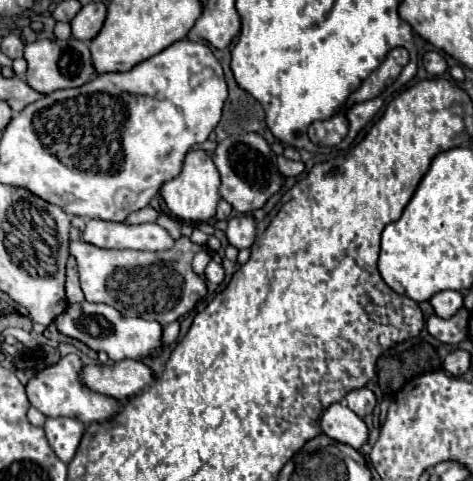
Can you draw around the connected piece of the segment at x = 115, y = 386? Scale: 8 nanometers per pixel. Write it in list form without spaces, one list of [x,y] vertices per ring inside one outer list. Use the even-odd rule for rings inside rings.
[[[120,360],[112,366],[84,366],[80,378],[94,392],[108,394],[118,400],[128,400],[154,382],[152,370],[140,360]]]

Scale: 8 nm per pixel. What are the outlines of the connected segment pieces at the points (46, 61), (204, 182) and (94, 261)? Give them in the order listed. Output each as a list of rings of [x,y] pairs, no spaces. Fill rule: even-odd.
[[[44,38],[32,44],[26,44],[24,60],[28,62],[28,70],[26,70],[28,86],[42,94],[50,94],[54,90],[64,90],[64,88],[76,88],[76,86],[90,82],[96,76],[92,62],[90,62],[88,44],[76,38],[68,38],[68,40],[46,40]]]
[[[190,150],[184,160],[184,168],[180,176],[174,180],[166,182],[160,190],[168,210],[172,216],[180,218],[182,222],[192,222],[192,224],[202,224],[214,218],[216,206],[220,202],[220,174],[212,162],[212,158],[204,150]]]
[[[180,236],[170,250],[104,250],[84,240],[70,240],[70,254],[76,258],[80,286],[88,302],[114,306],[124,316],[156,320],[162,326],[180,320],[198,300],[206,296],[206,282],[192,272],[192,258],[202,246]]]

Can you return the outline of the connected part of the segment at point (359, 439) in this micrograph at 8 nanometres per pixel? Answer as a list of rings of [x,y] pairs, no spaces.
[[[342,402],[328,406],[322,416],[322,432],[332,440],[348,444],[356,450],[368,442],[366,422]]]

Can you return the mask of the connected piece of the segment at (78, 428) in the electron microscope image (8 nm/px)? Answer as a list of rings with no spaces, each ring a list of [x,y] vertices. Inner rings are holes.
[[[46,418],[44,430],[54,454],[68,464],[76,454],[76,446],[84,434],[84,424],[76,422],[76,418]]]

